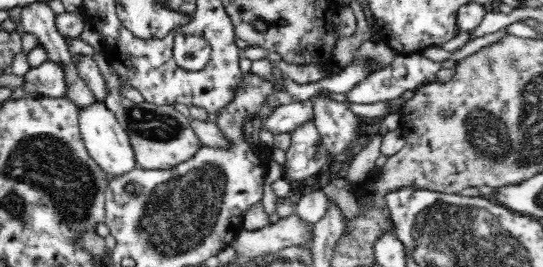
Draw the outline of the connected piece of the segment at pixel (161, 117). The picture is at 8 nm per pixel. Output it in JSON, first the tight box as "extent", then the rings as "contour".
{"extent":[92,50,202,170],"contour":[[[100,50],[92,58],[96,61],[106,89],[109,91],[109,94],[104,98],[106,107],[114,112],[120,125],[127,131],[138,167],[149,170],[167,170],[194,157],[194,154],[202,147],[202,143],[189,124],[186,115],[176,110],[171,104],[157,106],[145,101],[135,105],[120,94],[118,75],[110,67]]]}

